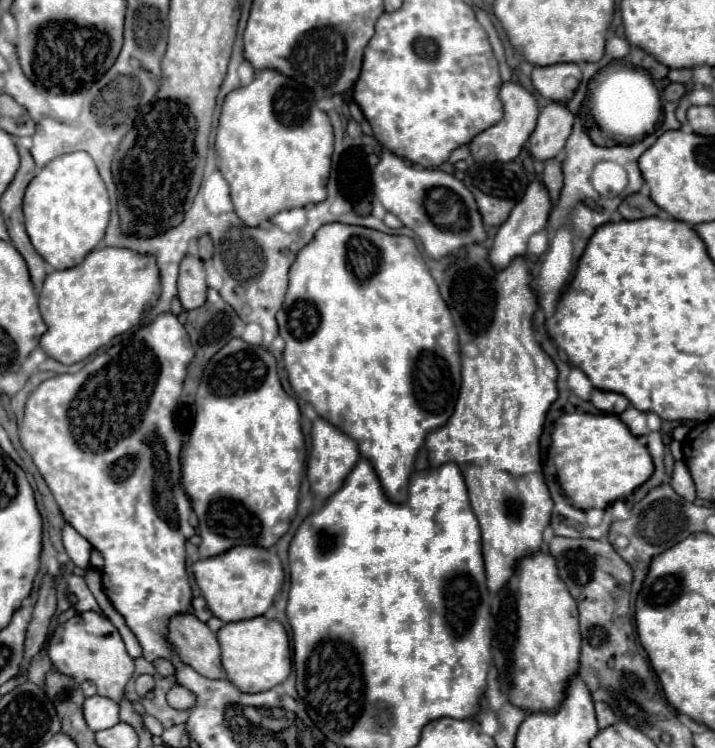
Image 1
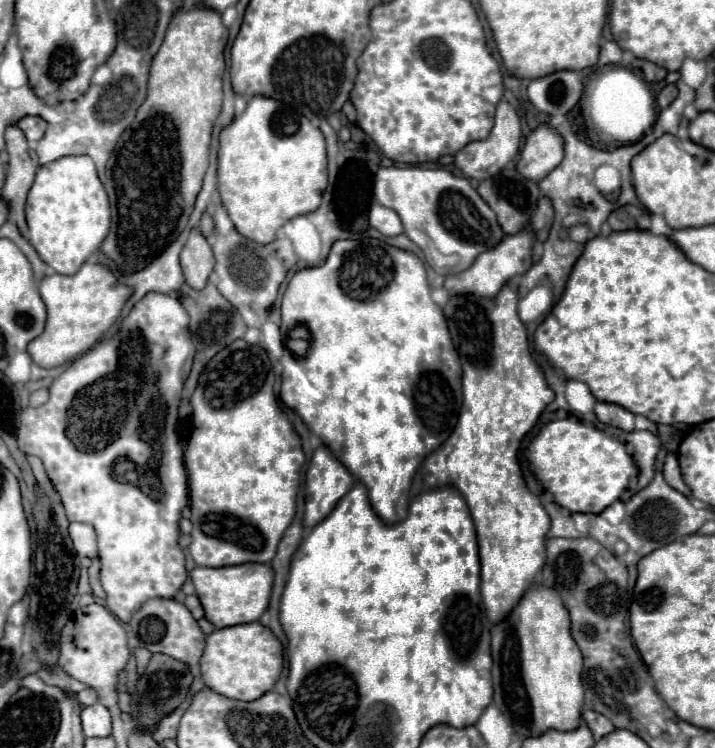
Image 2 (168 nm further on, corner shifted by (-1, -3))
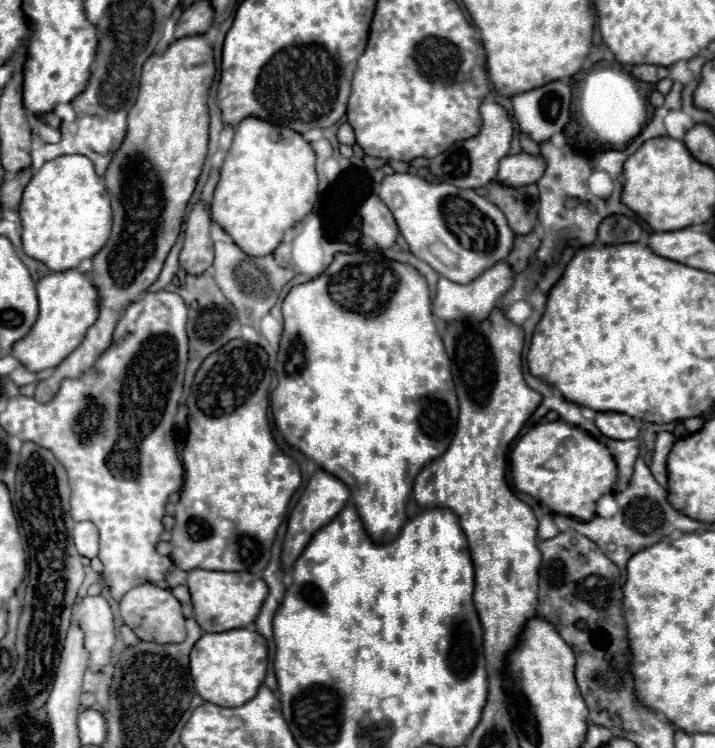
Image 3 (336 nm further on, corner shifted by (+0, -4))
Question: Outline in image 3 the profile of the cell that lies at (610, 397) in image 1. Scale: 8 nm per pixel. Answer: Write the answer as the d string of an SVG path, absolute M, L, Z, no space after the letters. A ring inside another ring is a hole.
M599 412L595 418L595 426L601 430L603 436L613 438L613 440L631 440L639 436L639 428L635 420L627 414Z

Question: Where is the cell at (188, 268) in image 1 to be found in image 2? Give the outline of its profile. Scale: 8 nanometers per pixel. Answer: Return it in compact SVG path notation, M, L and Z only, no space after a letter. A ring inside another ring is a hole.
M192 229L180 253L180 265L182 265L184 279L192 289L200 291L206 287L208 277L214 269L214 257L208 247L208 241L196 229Z

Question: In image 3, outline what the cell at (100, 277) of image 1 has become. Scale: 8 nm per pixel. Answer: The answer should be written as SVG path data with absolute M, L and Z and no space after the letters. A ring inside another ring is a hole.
M79 270L51 272L37 282L37 298L39 298L39 316L31 326L31 332L15 342L11 356L17 358L27 370L41 372L47 368L59 366L81 342L87 328L99 316L99 296L91 280Z

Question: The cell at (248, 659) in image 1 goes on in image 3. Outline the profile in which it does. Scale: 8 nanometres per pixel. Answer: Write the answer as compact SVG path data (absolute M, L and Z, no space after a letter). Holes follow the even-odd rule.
M249 628L227 630L221 634L203 634L191 650L191 678L197 694L217 706L243 706L249 702L265 680L267 642Z

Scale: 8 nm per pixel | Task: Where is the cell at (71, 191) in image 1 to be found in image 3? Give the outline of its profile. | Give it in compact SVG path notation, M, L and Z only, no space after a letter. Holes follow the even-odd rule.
M71 154L45 162L25 186L19 206L23 224L23 252L43 262L51 272L77 268L81 260L93 258L111 234L111 202L107 188L95 174L87 156Z

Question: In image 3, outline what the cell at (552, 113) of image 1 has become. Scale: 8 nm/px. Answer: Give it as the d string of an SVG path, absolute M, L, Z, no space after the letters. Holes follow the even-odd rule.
M521 152L519 156L505 156L499 162L499 172L495 182L507 184L511 188L521 188L527 184L533 184L543 176L545 172L545 160L541 156L531 156Z

